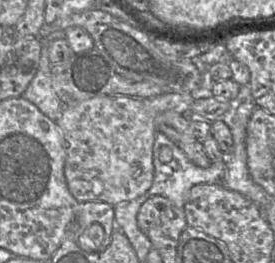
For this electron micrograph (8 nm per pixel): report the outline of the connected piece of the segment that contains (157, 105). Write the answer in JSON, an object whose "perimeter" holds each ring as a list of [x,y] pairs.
{"perimeter":[[[177,92],[177,93],[166,93],[155,97],[134,97],[126,95],[100,95],[87,100],[64,103],[64,108],[61,116],[56,120],[59,127],[62,129],[64,138],[66,141],[66,162],[64,167],[64,174],[68,189],[70,193],[79,202],[104,202],[116,206],[122,202],[133,200],[144,193],[146,193],[154,180],[155,166],[153,161],[153,145],[156,137],[157,129],[157,117],[168,110],[174,110],[182,114],[188,114],[190,118],[190,109],[195,100],[195,97],[191,93]]]}

